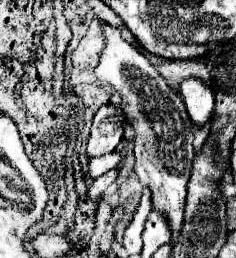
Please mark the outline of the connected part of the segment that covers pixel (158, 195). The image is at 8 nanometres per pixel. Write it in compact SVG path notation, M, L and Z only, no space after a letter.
M104 24L106 48L102 52L100 64L96 66L96 78L102 84L110 84L120 92L120 106L136 132L134 154L136 166L134 172L144 186L152 190L152 204L158 212L168 218L172 238L180 234L186 202L186 184L192 170L192 140L194 128L186 112L182 98L160 78L156 68L142 56L138 50L122 38L118 28Z

